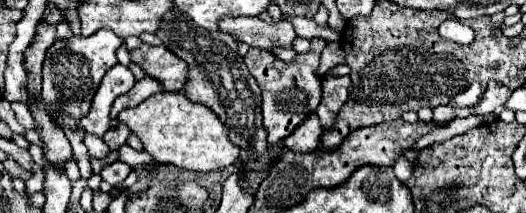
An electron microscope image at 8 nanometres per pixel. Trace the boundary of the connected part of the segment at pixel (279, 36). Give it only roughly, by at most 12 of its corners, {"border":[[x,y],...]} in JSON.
{"border":[[251,16],[221,18],[219,32],[237,42],[271,50],[291,48],[289,22]]}

